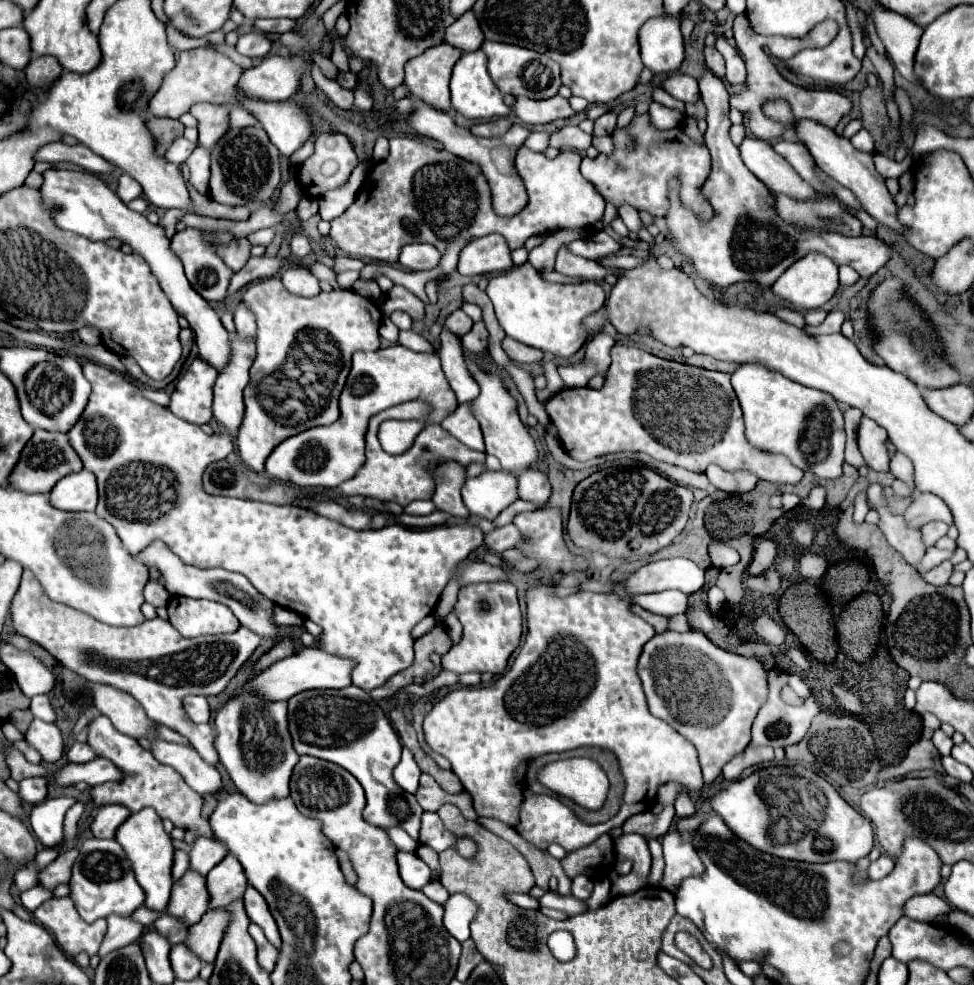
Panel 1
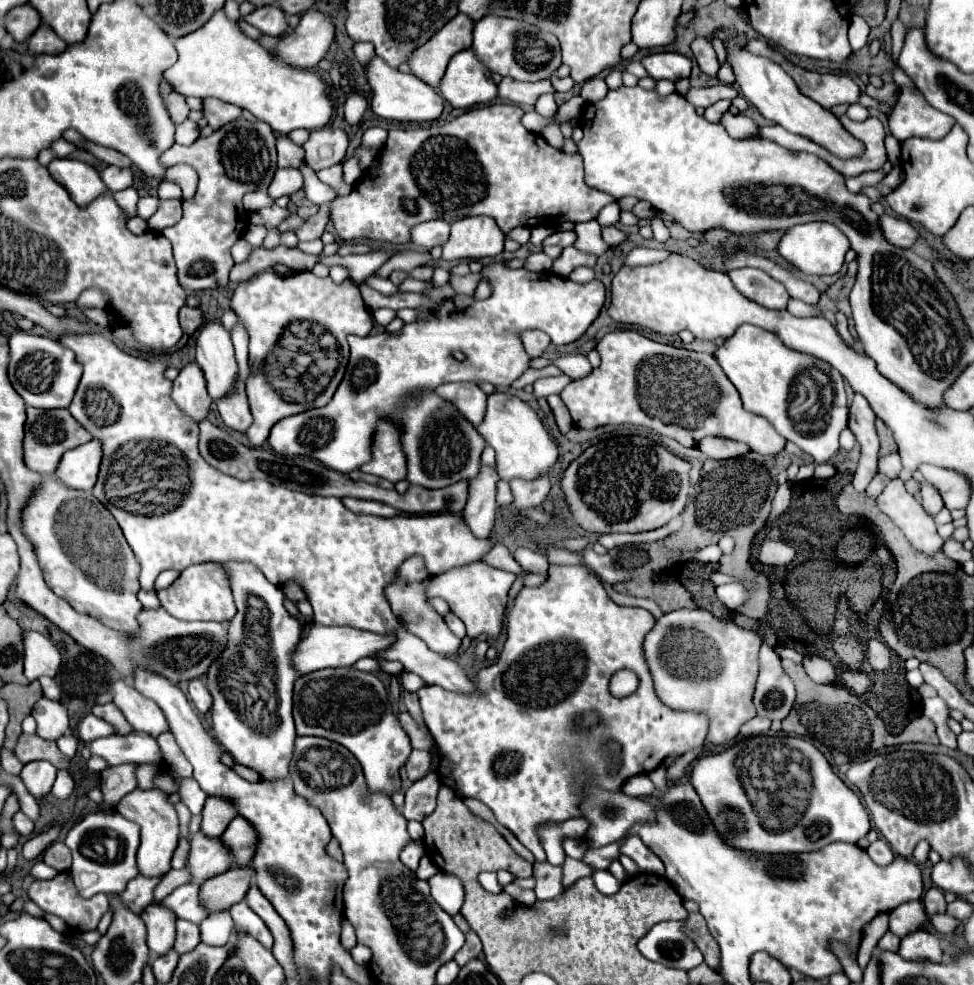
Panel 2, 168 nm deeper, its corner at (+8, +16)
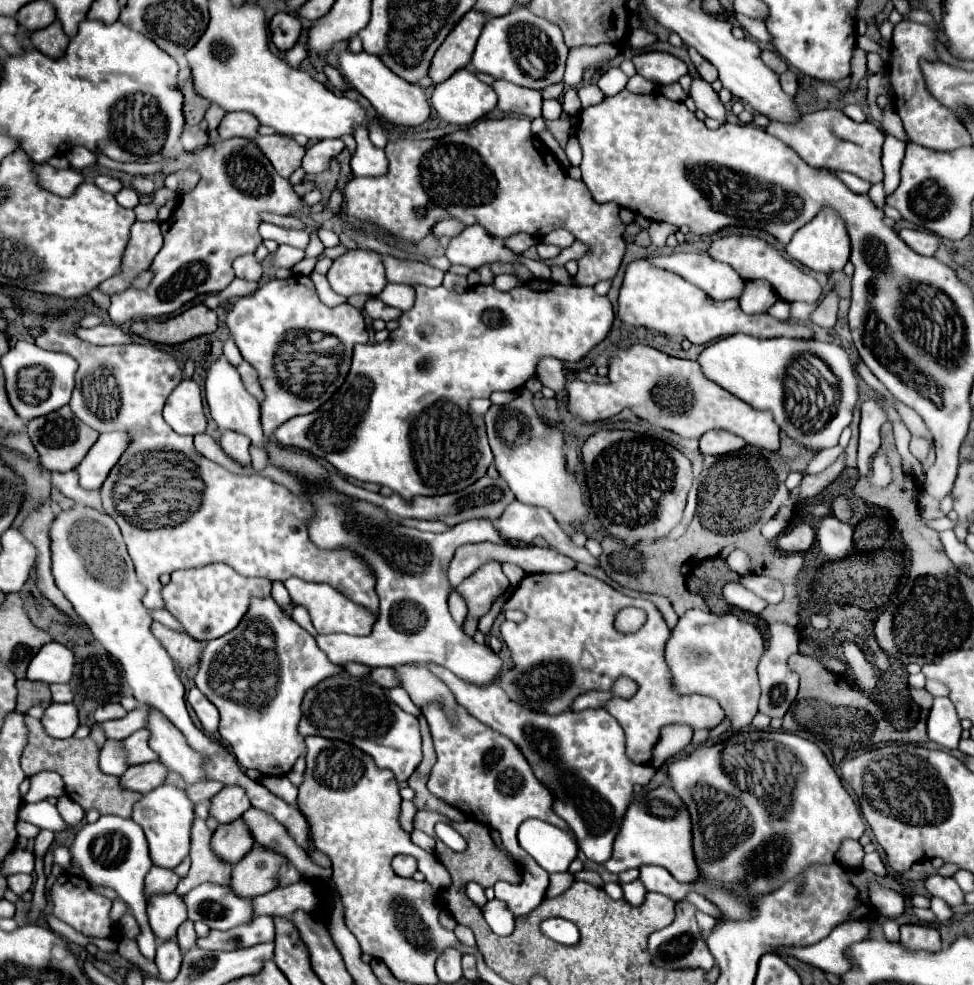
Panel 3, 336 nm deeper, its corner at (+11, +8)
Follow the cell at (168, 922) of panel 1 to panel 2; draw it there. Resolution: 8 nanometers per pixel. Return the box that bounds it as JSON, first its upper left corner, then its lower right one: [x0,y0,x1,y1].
[162,884,210,924]

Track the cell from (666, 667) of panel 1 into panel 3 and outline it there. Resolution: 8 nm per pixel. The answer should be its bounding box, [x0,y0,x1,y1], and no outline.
[665,610,763,730]

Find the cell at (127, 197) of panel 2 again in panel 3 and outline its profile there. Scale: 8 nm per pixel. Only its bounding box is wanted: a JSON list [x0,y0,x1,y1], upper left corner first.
[115,188,139,208]

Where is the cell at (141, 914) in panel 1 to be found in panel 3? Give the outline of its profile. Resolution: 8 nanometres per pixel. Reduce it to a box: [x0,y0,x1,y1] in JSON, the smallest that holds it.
[175,818,231,896]

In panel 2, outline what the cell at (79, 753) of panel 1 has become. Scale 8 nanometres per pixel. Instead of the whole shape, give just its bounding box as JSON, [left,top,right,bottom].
[76,714,116,742]

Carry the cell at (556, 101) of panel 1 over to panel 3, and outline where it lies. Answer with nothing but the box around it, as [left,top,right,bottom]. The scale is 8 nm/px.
[493,80,541,118]

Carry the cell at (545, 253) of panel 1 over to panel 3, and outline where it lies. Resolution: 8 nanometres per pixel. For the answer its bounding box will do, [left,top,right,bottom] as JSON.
[505,234,537,254]

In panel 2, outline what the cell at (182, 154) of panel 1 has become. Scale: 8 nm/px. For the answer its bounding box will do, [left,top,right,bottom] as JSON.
[176,120,200,146]

